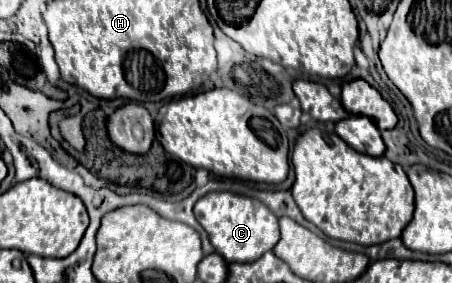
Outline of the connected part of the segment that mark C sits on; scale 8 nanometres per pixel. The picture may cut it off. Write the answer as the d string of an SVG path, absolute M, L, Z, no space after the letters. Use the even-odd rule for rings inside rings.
M210 192L194 206L194 216L208 232L212 246L226 262L254 262L280 240L278 218L256 198L234 192Z

